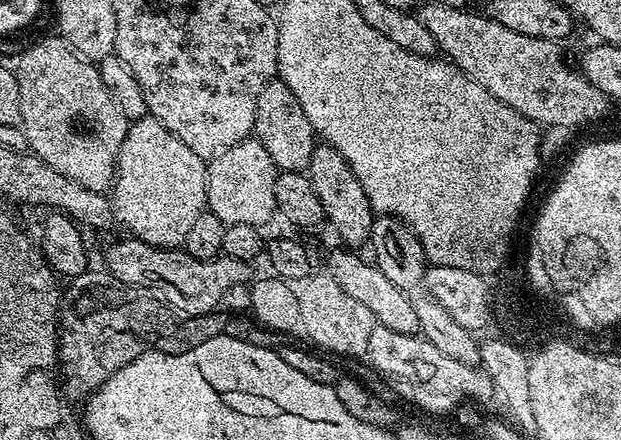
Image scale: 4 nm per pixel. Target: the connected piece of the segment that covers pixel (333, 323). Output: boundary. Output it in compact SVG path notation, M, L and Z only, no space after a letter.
M311 272L299 281L292 283L295 304L297 305L297 322L301 330L318 346L316 349L330 350L333 354L365 354L367 340L375 325L374 318L357 300L343 292L339 283L328 273Z

